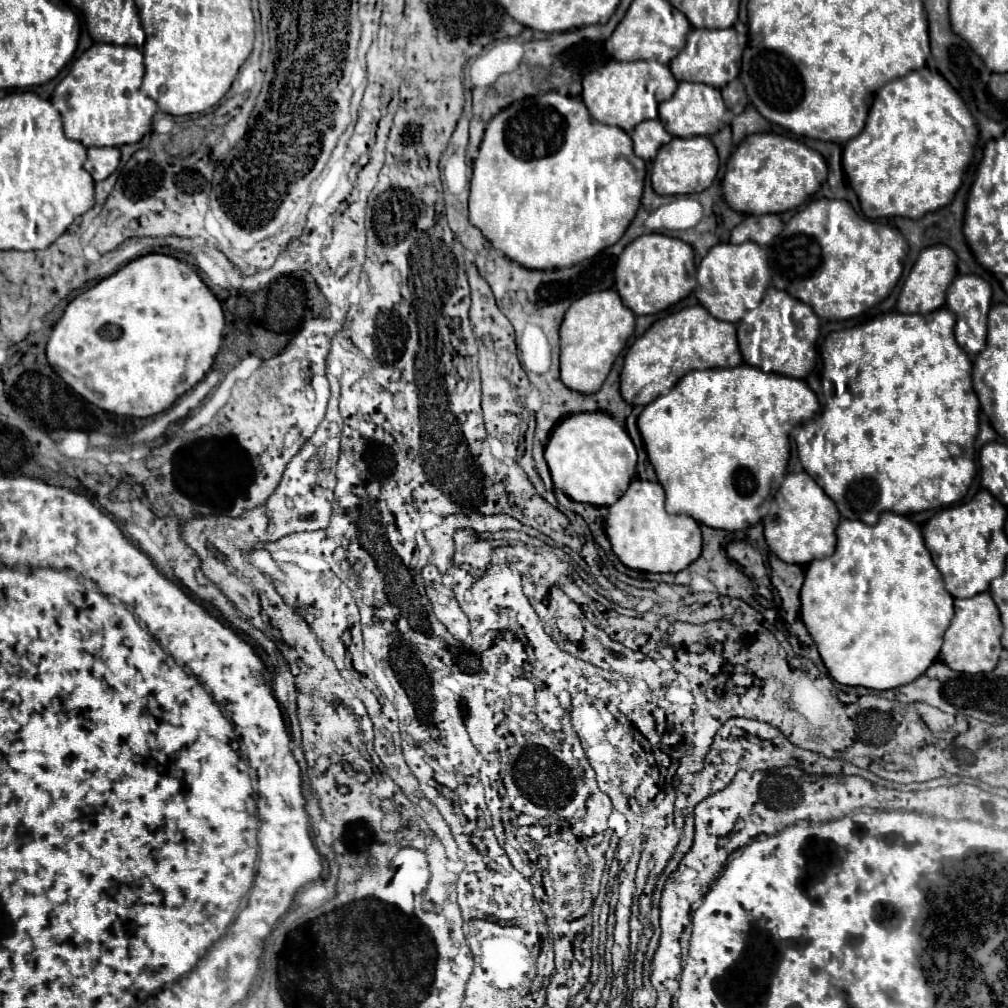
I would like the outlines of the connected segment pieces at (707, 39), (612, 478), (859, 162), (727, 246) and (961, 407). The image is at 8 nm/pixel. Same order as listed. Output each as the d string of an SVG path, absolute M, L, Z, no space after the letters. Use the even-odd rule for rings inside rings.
M733 27L723 29L723 31L691 29L687 35L685 47L669 63L669 69L677 81L705 83L705 85L721 89L739 75L742 52L746 45L747 35L738 33Z
M603 411L565 417L553 429L545 447L545 461L549 465L553 485L573 501L595 507L609 507L621 495L625 495L635 475L637 459L637 449L626 429L617 425L613 417Z
M925 67L893 79L877 91L865 129L843 147L843 171L861 201L861 211L865 217L921 219L925 213L937 211L953 201L973 157L975 141L977 127L963 99L957 95L957 91L953 91L953 87L949 87L949 83L945 83L941 74Z
M745 241L741 245L735 243L719 243L709 249L709 253L703 257L697 269L697 289L695 297L699 303L717 319L737 323L743 319L745 311L755 309L765 289L771 284L771 273L767 265L767 253L757 243ZM749 301L749 309L747 309Z
M937 309L929 315L905 315L905 313L886 313L881 318L875 318L853 327L853 329L843 329L835 331L825 337L821 345L821 357L823 357L823 403L819 409L819 419L817 415L801 425L797 425L791 435L797 443L799 459L803 469L815 479L815 483L835 501L841 517L845 519L859 519L869 525L877 523L879 515L883 511L907 515L907 513L919 513L927 509L937 509L937 507L947 507L957 501L961 501L973 481L975 475L975 463L973 463L973 453L975 453L975 437L979 431L979 401L971 385L971 361L965 355L965 351L957 345L955 335L955 315L949 309Z

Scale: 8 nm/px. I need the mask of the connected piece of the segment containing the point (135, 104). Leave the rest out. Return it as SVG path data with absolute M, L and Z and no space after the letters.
M93 43L73 65L69 75L55 87L51 103L57 107L63 119L63 129L69 139L81 141L85 147L121 147L137 143L151 131L151 119L157 111L157 103L139 91L143 79L143 53L135 47Z

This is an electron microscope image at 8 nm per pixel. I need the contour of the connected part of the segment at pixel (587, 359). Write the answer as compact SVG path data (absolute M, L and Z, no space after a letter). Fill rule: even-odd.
M615 289L587 293L565 313L561 325L561 379L573 391L597 391L605 381L615 357L623 351L635 327L635 315L623 305Z

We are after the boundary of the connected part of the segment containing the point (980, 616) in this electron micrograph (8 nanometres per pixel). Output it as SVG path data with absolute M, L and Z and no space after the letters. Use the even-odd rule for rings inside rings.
M979 593L969 599L955 599L955 617L949 629L945 631L945 641L939 659L953 671L961 671L961 673L975 675L975 673L993 671L1003 651L999 643L1001 633L1003 633L1003 625L999 619L999 611L989 593Z

